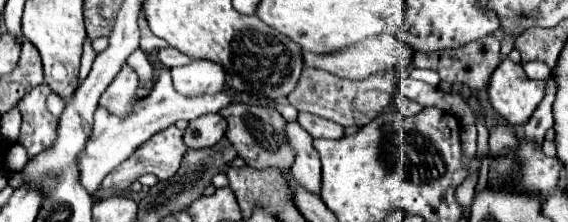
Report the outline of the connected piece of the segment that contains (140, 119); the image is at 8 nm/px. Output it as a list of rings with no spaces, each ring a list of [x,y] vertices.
[[[165,67],[161,71],[151,95],[137,101],[137,105],[135,105],[135,109],[129,117],[115,117],[106,109],[97,107],[94,113],[93,135],[87,141],[85,151],[81,153],[81,163],[79,163],[83,187],[89,193],[93,193],[109,171],[113,171],[119,163],[123,163],[137,147],[141,147],[151,135],[159,133],[161,129],[177,123],[179,119],[191,121],[191,119],[197,119],[205,113],[217,113],[219,109],[227,107],[233,101],[235,101],[233,91],[229,91],[229,93],[221,91],[221,93],[215,93],[215,95],[201,95],[201,97],[185,97],[185,95],[181,95],[173,89],[169,69]]]

